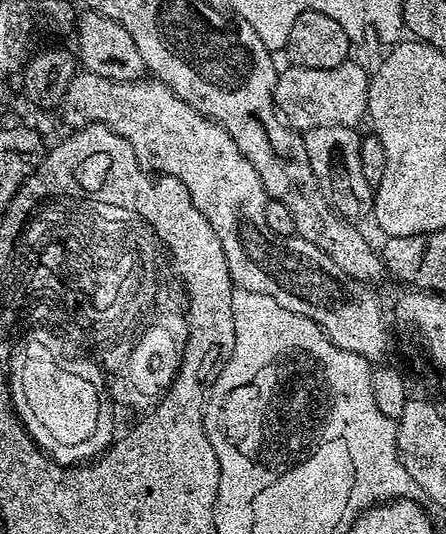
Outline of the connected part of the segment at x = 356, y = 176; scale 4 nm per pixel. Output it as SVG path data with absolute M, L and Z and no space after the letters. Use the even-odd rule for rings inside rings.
M318 126L314 130L307 130L304 134L308 160L312 164L312 172L316 172L316 180L328 200L328 204L341 218L359 220L371 213L374 205L374 190L372 182L366 179L366 170L362 167L362 142L358 139L359 131L353 126Z

